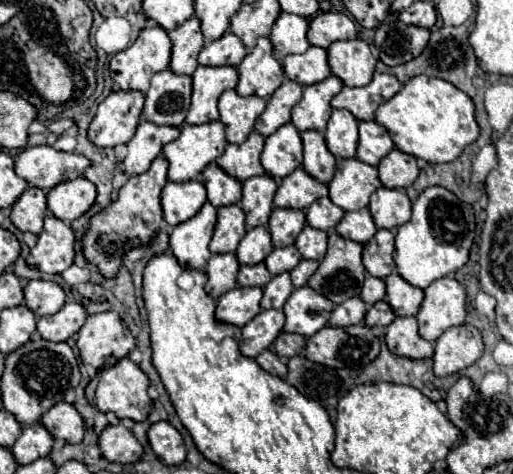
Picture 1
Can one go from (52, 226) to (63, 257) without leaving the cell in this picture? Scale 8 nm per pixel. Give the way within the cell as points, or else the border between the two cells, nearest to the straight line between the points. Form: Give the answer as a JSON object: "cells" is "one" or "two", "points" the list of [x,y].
{"cells":"one","points":[[68,240]]}

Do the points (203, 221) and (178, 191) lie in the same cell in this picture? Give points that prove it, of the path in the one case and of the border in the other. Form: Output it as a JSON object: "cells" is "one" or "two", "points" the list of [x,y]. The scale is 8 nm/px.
{"cells":"two","points":[[170,228],[178,226],[181,222],[186,222],[189,218],[195,216],[197,212],[201,211],[203,204],[208,201]]}

